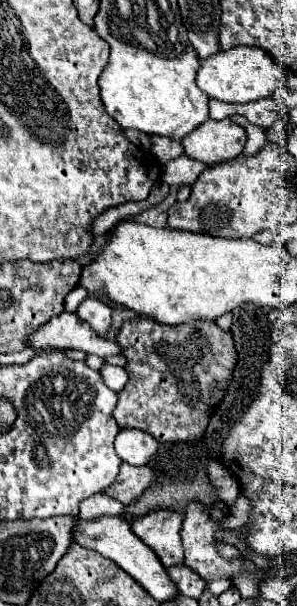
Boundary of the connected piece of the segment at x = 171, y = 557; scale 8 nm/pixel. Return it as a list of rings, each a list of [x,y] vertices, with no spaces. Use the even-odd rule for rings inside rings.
[[[155,509],[143,517],[133,519],[131,529],[145,545],[157,553],[165,567],[171,567],[183,563],[183,545],[179,535],[181,521],[183,515],[177,511],[171,513],[167,509]]]

